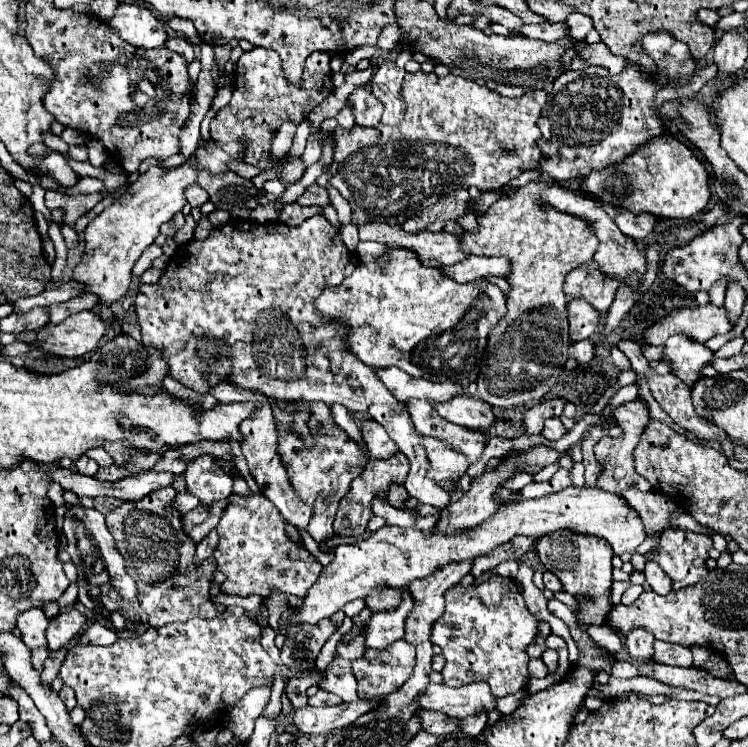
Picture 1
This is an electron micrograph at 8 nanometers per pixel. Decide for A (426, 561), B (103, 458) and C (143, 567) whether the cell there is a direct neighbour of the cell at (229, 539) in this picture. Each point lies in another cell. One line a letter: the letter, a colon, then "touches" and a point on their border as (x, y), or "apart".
A: touches (315, 581)
B: apart
C: touches (216, 562)

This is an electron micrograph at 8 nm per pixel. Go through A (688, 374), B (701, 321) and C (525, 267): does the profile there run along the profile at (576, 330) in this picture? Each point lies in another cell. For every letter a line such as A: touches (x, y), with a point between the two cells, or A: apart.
A: apart
B: apart
C: touches (567, 320)

